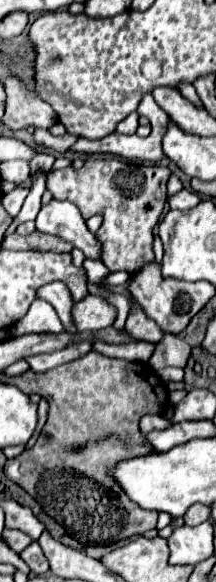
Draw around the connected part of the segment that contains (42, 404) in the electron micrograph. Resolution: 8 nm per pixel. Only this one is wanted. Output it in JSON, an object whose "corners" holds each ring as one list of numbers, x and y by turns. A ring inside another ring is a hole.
{"corners":[[41,398,40,402,38,403,38,423,37,427,35,429,35,432,29,442,25,445,25,450,28,450,35,444,37,441,37,438,39,437,39,434,47,420,47,412,48,412,49,404,48,402,44,399]]}

